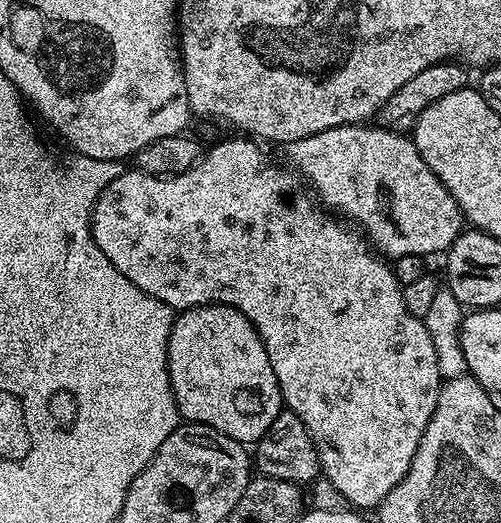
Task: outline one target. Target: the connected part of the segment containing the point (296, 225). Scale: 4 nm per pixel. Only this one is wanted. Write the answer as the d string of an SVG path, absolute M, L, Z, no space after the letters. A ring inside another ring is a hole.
M248 136L232 137L236 138L228 138L209 150L205 149L196 165L181 174L161 176L147 174L139 168L125 169L114 180L110 180L110 184L106 184L106 188L100 191L100 197L92 204L92 239L98 248L102 248L102 256L106 256L106 260L110 260L110 264L114 264L114 268L118 268L118 272L130 280L130 284L162 300L173 311L189 310L191 306L229 306L241 310L254 324L266 348L266 356L270 360L270 368L274 368L284 406L295 412L302 424L306 424L308 435L316 446L323 477L328 478L334 488L342 492L349 507L379 507L380 501L408 475L422 436L438 404L442 379L430 332L426 332L424 319L414 317L406 308L404 287L396 279L395 269L373 249L359 229L321 209L317 199L306 189L305 183L287 165L272 166L271 160L260 151L259 141Z

